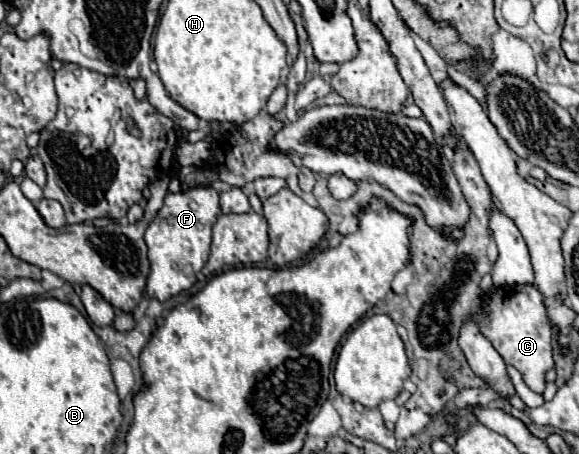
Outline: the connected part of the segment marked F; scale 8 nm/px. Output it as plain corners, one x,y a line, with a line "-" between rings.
191,187
187,191
167,193
163,207
145,231
151,261
151,273
147,279
149,297
167,301
197,281
197,273
209,257
211,227
219,215
219,193
213,187

